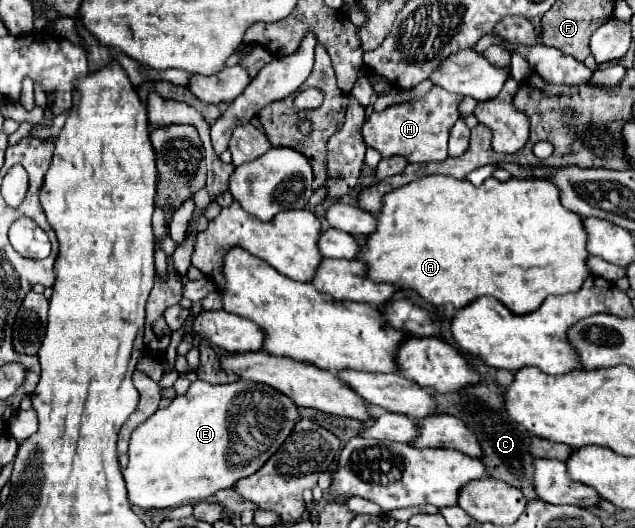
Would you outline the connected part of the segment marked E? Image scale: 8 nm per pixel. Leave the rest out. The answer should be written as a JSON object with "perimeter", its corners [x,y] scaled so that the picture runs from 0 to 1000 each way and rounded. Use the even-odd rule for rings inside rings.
{"perimeter":[[[310,718],[291,748],[279,748],[263,775],[247,775],[209,816],[203,839],[203,881],[194,892],[200,941],[209,956],[225,964],[282,960],[294,953],[307,956],[323,949],[339,930],[367,922],[380,903],[392,903],[408,892],[408,884],[417,881],[417,873],[458,824],[468,797],[468,767],[424,729],[380,718],[361,729],[332,729]]]}

